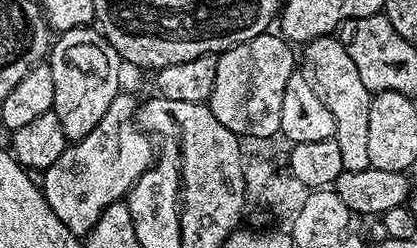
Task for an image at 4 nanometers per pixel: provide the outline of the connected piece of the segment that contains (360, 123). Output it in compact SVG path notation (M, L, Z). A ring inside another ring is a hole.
M336 34L324 35L304 44L307 78L313 90L323 101L323 105L333 115L335 133L333 140L339 145L343 157L344 171L358 172L369 167L371 157L368 145L368 120L371 117L373 95L359 78L359 69L351 61L351 53L344 42L337 40Z

